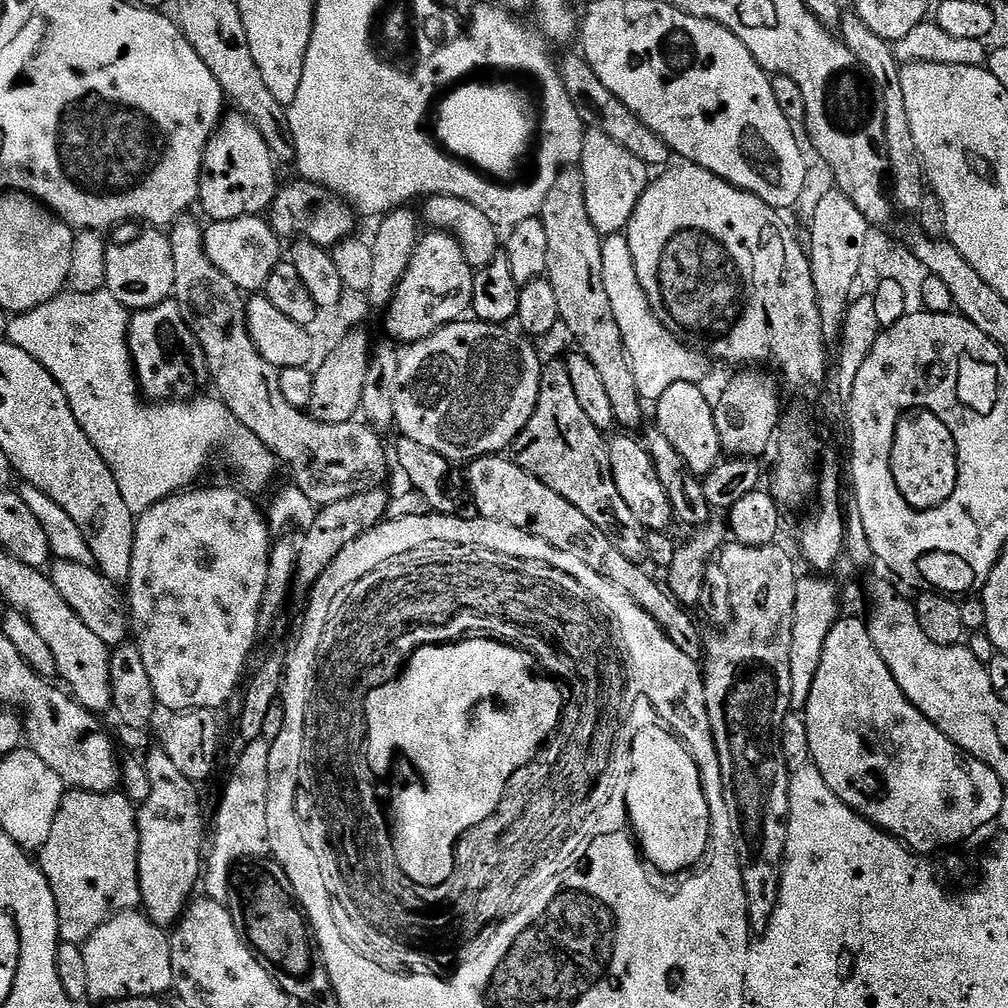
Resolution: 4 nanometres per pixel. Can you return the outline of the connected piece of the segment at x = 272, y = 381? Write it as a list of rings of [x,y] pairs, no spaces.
[[[192,214],[179,216],[170,228],[174,270],[176,271],[174,303],[184,315],[184,320],[192,329],[192,333],[200,340],[202,350],[208,359],[208,371],[214,384],[216,380],[217,390],[215,391],[228,405],[233,417],[245,424],[274,453],[277,461],[284,463],[285,460],[292,467],[292,476],[296,479],[293,480],[295,487],[300,488],[302,494],[306,494],[306,498],[310,498],[312,504],[323,506],[352,496],[352,432],[365,432],[369,425],[364,422],[325,424],[313,419],[307,411],[299,412],[288,401],[288,396],[284,393],[283,386],[280,385],[281,373],[270,362],[266,362],[251,338],[245,293],[207,256],[204,236],[205,229],[192,217]]]

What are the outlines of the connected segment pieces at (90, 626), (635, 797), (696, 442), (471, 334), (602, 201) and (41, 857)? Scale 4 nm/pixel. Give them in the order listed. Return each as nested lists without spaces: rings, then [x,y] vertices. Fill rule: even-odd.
[[[76,558],[53,559],[50,579],[52,585],[66,598],[66,602],[76,611],[76,617],[84,623],[89,637],[101,640],[104,646],[120,644],[130,636],[130,612],[126,607],[121,589],[100,573],[91,563]]]
[[[648,727],[648,732],[640,732],[640,740],[636,740],[636,756],[632,756],[632,760],[636,760],[636,772],[632,772],[632,784],[628,784],[628,804],[632,804],[634,827],[640,828],[638,840],[644,840],[638,848],[647,849],[648,856],[652,856],[660,868],[684,868],[684,864],[692,864],[692,860],[700,856],[700,852],[692,852],[692,848],[700,848],[700,828],[704,828],[704,832],[714,828],[694,758],[679,737],[671,738],[663,731]]]
[[[697,383],[668,384],[658,400],[654,422],[659,432],[670,439],[671,445],[678,450],[688,468],[696,475],[705,476],[719,464],[724,451],[721,439],[718,438],[713,403],[699,388]]]
[[[461,318],[444,326],[442,329],[438,329],[436,333],[425,337],[424,341],[426,342],[426,346],[424,346],[424,352],[436,352],[436,354],[434,354],[434,358],[427,363],[428,366],[426,366],[424,378],[420,378],[420,380],[414,382],[416,374],[406,380],[406,376],[404,376],[402,372],[398,372],[396,391],[394,393],[394,423],[397,430],[399,429],[398,432],[410,438],[410,440],[414,440],[414,442],[418,442],[418,444],[422,444],[422,446],[434,450],[434,452],[443,456],[444,459],[451,464],[457,464],[457,462],[466,462],[466,464],[468,464],[478,459],[483,459],[485,456],[499,455],[505,451],[503,449],[504,447],[513,445],[518,434],[525,428],[526,423],[529,422],[534,410],[537,408],[544,362],[543,359],[540,360],[540,356],[533,346],[535,343],[527,335],[520,332],[517,332],[518,334],[509,334],[507,329],[509,329],[509,327],[503,323],[495,324],[493,322],[483,322],[477,318]],[[431,362],[436,362],[434,366],[444,364],[444,366],[448,366],[448,368],[430,368]],[[490,384],[493,384],[494,388],[496,388],[496,398],[493,399],[492,396],[490,396],[490,392],[492,392],[492,386],[490,386]]]
[[[588,130],[578,167],[586,182],[586,210],[590,210],[590,222],[594,222],[601,237],[623,233],[649,186],[649,165],[642,163],[610,134],[601,130]]]
[[[65,791],[60,799],[60,809],[54,818],[54,826],[50,830],[50,838],[46,838],[43,848],[38,852],[38,863],[44,877],[50,882],[50,890],[54,894],[54,902],[58,910],[58,926],[60,939],[65,945],[83,945],[108,920],[116,915],[116,884],[120,884],[120,876],[124,876],[124,868],[120,864],[132,864],[132,856],[138,856],[140,835],[136,829],[137,809],[128,812],[133,801],[129,797],[119,796],[119,791],[82,792]]]

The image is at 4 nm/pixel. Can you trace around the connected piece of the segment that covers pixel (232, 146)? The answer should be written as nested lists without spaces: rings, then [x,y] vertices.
[[[228,114],[221,119],[219,128],[212,133],[212,139],[204,151],[204,163],[200,165],[198,204],[204,207],[208,220],[212,222],[267,213],[278,191],[278,164],[272,147],[248,116],[237,115]]]

